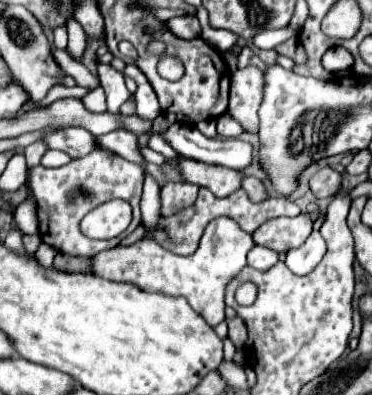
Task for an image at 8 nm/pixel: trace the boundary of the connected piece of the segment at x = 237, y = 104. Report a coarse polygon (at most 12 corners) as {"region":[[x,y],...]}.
{"region":[[254,65],[232,73],[228,113],[258,131],[264,73]]}

